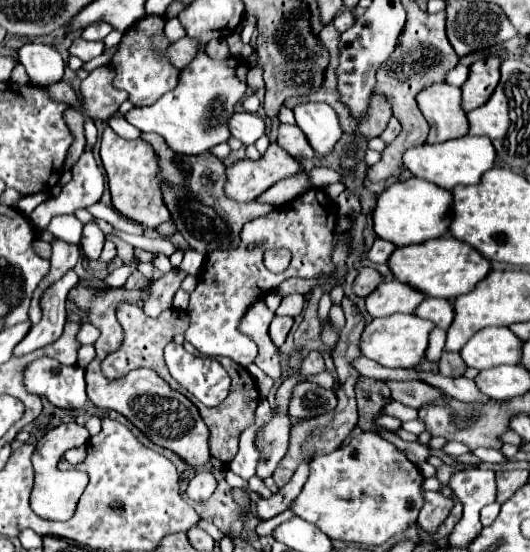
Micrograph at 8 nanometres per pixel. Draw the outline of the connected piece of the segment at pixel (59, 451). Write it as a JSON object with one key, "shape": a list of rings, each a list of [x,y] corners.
{"shape":[[[62,423],[59,427],[47,431],[39,439],[39,443],[33,451],[33,457],[31,457],[33,467],[35,467],[35,483],[29,500],[31,509],[39,517],[51,521],[67,521],[73,517],[89,477],[85,472],[79,470],[61,471],[57,469],[57,463],[65,455],[65,451],[85,445],[87,439],[89,439],[89,431],[76,423]]]}

